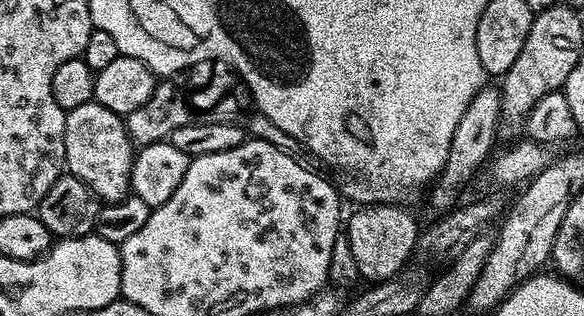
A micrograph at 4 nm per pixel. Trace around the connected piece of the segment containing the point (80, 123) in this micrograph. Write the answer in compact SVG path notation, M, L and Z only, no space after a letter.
M90 102L83 106L75 106L65 113L65 167L68 175L79 178L79 182L87 185L98 201L108 202L111 200L122 200L130 195L131 189L129 179L133 169L133 157L135 155L135 145L129 139L125 129L125 121L120 116L116 116L107 106Z

